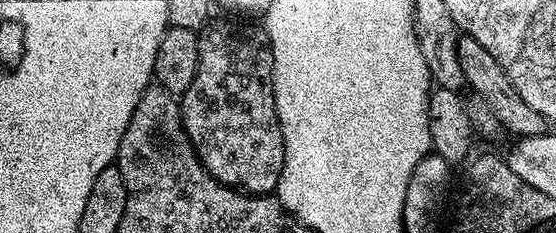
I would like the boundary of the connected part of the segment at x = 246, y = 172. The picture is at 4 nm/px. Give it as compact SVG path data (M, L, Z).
M235 18L223 19L227 20L212 19L198 33L197 74L189 90L182 92L179 100L185 134L205 170L217 178L217 182L252 196L266 196L278 189L281 170L285 166L285 142L281 134L281 122L277 118L273 86L273 50L266 28L254 28L251 25L254 23L240 22Z

